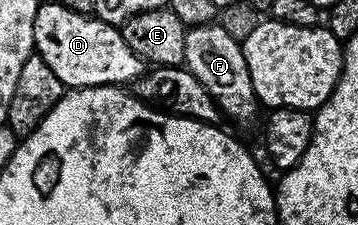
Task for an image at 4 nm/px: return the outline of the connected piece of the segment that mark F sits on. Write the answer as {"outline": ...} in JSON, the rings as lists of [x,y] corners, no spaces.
{"outline":[[[219,22],[196,24],[188,27],[185,34],[185,58],[187,71],[209,90],[216,106],[224,117],[231,120],[251,120],[261,108],[253,90],[253,78],[249,78],[249,66],[245,66],[242,43],[235,41]]]}

